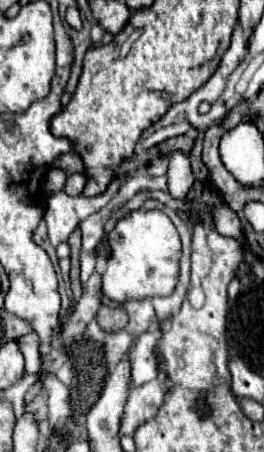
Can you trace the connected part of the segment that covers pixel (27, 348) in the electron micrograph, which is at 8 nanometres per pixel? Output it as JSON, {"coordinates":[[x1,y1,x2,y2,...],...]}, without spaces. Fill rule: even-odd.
{"coordinates":[[31,332,18,340,20,350,24,356,26,370,31,374,40,371,39,338,35,332]]}

